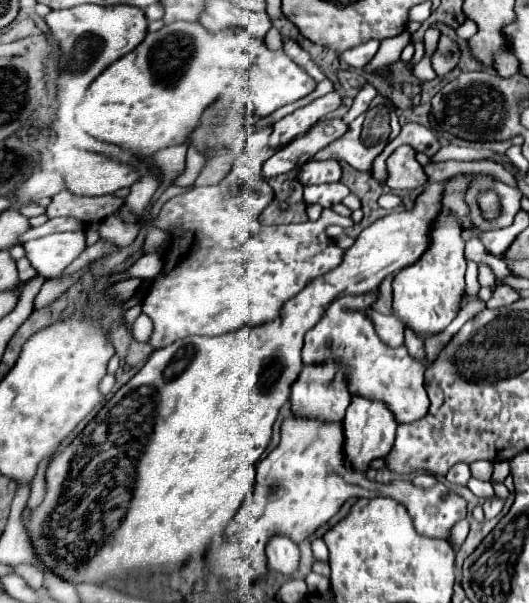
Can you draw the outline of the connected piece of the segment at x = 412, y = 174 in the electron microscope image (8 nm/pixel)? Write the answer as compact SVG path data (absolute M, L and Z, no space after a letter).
M402 145L388 157L386 185L390 189L408 191L408 189L422 187L426 183L426 175L422 171L422 165L414 159L414 155L416 155L416 151L410 145Z

